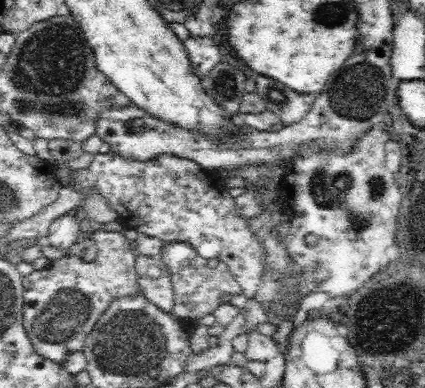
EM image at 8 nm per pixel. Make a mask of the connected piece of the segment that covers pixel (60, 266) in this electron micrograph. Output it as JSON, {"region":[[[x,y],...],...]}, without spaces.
{"region":[[[100,230],[86,235],[98,248],[93,261],[65,255],[51,261],[47,269],[23,276],[23,326],[38,355],[64,363],[67,356],[83,351],[86,338],[106,308],[124,295],[140,293],[136,258],[124,231]]]}

